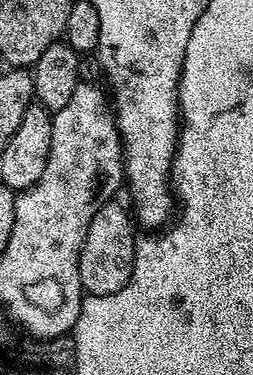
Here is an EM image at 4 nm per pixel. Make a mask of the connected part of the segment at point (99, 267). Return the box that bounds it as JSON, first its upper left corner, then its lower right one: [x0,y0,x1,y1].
[79,200,137,296]

